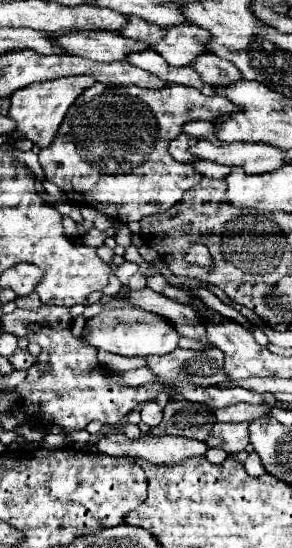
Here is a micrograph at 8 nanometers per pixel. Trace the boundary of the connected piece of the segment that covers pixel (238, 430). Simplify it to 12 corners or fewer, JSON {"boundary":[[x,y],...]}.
{"boundary":[[217,422],[205,440],[211,448],[239,454],[249,446],[247,422]]}

